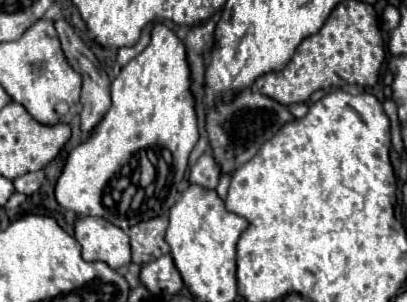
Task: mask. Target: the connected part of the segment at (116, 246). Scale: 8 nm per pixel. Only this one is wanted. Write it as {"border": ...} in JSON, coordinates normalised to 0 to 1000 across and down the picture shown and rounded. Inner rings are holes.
{"border":[[[201,719],[182,732],[182,785],[201,811],[206,864],[256,864],[275,891],[319,877],[314,778],[256,719]]]}

